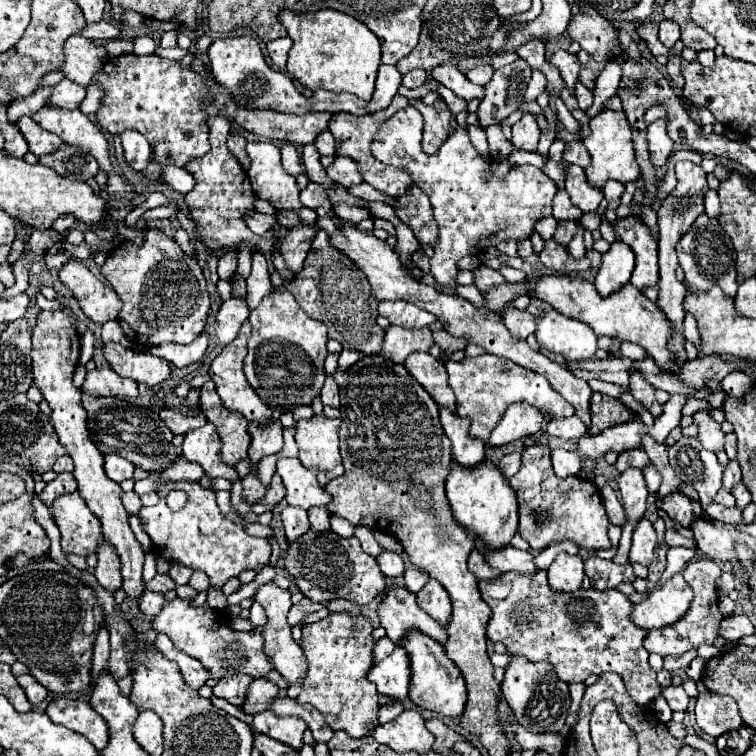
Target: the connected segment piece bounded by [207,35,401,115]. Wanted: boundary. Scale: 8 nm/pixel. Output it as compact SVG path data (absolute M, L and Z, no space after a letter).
M241 35L241 37L227 37L227 39L215 39L207 51L209 63L211 63L211 73L217 83L227 87L231 95L237 97L237 101L247 107L247 109L273 109L273 111L285 111L285 113L307 113L307 111L347 111L353 115L367 115L375 113L381 109L387 109L391 99L397 95L397 89L401 87L401 75L393 65L381 65L377 73L377 85L371 101L363 101L353 97L351 93L329 93L329 91L315 91L313 97L303 97L289 75L275 71L273 67L267 65L259 43L251 35Z

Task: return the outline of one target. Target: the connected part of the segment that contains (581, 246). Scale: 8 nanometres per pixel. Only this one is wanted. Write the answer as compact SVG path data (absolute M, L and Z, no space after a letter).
M577 221L577 225L579 225L579 229L577 229L577 233L575 233L575 237L571 239L571 243L567 245L567 249L569 249L569 253L571 255L575 255L575 257L579 257L579 255L585 255L587 253L587 249L585 249L585 243L583 243L583 227L581 227L581 223Z

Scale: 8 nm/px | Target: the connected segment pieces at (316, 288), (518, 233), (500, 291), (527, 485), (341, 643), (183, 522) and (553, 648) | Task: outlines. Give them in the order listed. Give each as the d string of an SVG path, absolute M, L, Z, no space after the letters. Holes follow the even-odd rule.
M317 231L305 259L305 267L293 277L293 281L285 281L283 287L293 293L309 317L323 321L329 327L329 339L335 339L345 349L353 349L363 355L379 353L383 343L383 329L375 323L377 299L371 299L371 285L351 259L327 243L325 231Z
M407 105L387 119L371 143L371 153L375 159L407 171L413 183L431 199L435 221L439 225L439 243L435 255L431 257L431 275L443 287L457 287L457 261L465 255L479 255L489 245L501 241L525 241L533 233L537 219L551 215L551 201L557 193L555 183L533 165L513 167L505 179L491 175L489 163L475 151L469 141L467 125L457 127L443 143L435 155L423 153L423 117L421 113ZM489 171L489 181L483 181Z
M541 275L533 283L529 281L527 285L525 283L505 283L499 287L491 287L489 291L483 293L483 299L485 299L487 309L501 313L519 295L529 295L529 297L549 303L555 311L587 323L597 335L619 337L621 341L641 345L647 351L647 355L653 357L653 361L663 369L667 365L673 365L673 355L667 351L667 341L671 337L671 325L669 325L667 317L639 289L631 287L631 283L627 283L619 291L615 291L615 295L599 297L599 293L595 291L595 285L585 279L567 277L567 275Z
M533 445L523 451L523 465L509 479L509 485L517 493L519 501L519 533L531 545L531 549L541 551L551 543L573 541L585 549L609 549L611 541L607 537L609 521L601 503L599 489L579 477L557 477L551 467L551 449L545 445Z
M331 613L323 621L305 625L301 639L301 647L307 657L307 677L297 701L313 705L323 713L333 731L343 729L355 739L369 735L379 723L379 693L367 679L367 673L373 665L375 645L371 631L373 625L363 615Z
M179 481L160 484L157 489L159 503L153 507L143 507L139 511L141 527L151 537L153 545L157 545L157 555L167 561L183 563L191 569L205 571L213 587L223 587L231 577L239 577L239 573L247 569L255 569L257 565L267 565L271 557L269 539L259 539L249 535L241 523L227 519L215 501L215 493L211 489L201 487L198 481ZM172 490L183 490L189 499L187 505L173 513L167 503L166 496Z
M539 569L535 575L515 575L515 571L511 571L501 573L499 579L479 581L479 591L493 611L487 637L493 643L503 643L511 655L551 663L565 683L585 681L593 673L613 671L623 677L629 695L643 707L661 695L657 673L649 667L649 653L643 647L647 631L629 619L633 603L617 589L557 593L549 587L547 571Z

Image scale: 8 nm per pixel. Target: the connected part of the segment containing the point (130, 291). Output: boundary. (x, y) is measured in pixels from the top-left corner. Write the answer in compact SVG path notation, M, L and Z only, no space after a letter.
M147 229L147 241L143 247L131 243L115 247L101 267L101 275L123 301L117 321L131 343L145 347L161 343L189 345L205 329L211 309L205 275L197 261L185 255L161 229Z

